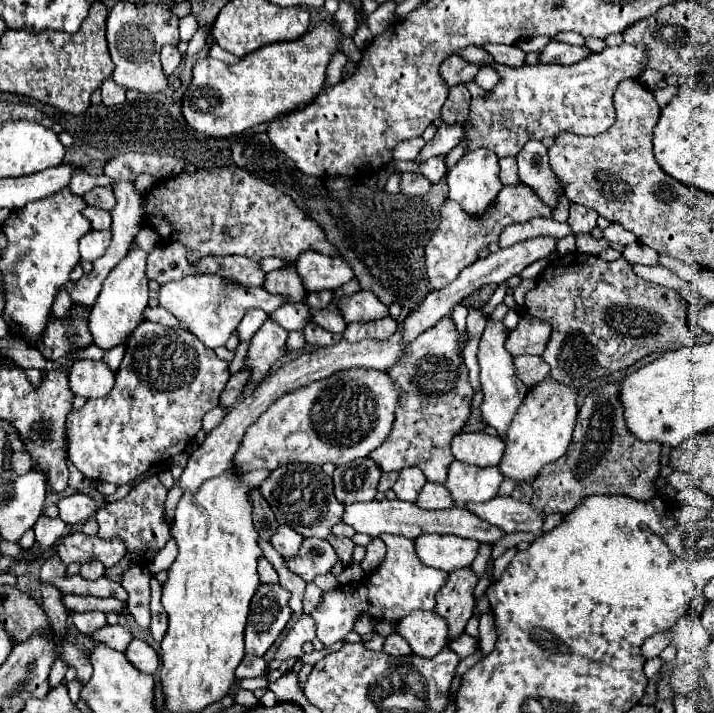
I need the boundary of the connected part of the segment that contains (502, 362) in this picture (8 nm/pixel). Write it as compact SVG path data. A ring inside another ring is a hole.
M487 320L485 332L481 336L479 342L479 352L477 352L477 360L481 366L481 388L483 388L483 404L481 404L481 412L483 412L483 420L493 426L501 438L505 440L505 432L517 412L517 408L521 406L525 394L529 392L529 388L515 376L515 366L513 366L513 356L503 348L505 338L507 338L509 330L505 328L503 322L497 320Z

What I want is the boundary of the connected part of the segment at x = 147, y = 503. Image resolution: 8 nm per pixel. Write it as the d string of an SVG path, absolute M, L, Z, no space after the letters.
M151 476L149 480L143 480L141 484L137 484L125 498L117 500L117 502L109 502L103 508L97 510L95 518L99 522L99 538L103 540L111 540L111 538L119 538L125 542L127 546L127 556L125 560L121 560L121 564L115 564L113 568L105 570L105 576L113 582L121 582L123 572L131 566L131 564L141 564L147 566L153 556L167 544L167 540L171 538L171 526L165 520L163 514L163 504L167 498L167 490L163 488L163 484L159 482L157 476Z

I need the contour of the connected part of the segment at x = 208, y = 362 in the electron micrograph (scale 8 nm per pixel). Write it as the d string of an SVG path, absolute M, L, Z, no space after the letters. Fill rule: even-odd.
M145 320L135 328L127 342L125 358L115 374L113 390L103 398L89 398L83 408L69 412L65 428L69 436L67 450L71 462L89 480L113 482L115 486L135 480L153 464L169 460L187 448L201 430L201 418L205 412L219 404L219 396L229 378L229 362L217 358L211 348L205 348L205 344L197 340L197 336L185 330L169 330Z

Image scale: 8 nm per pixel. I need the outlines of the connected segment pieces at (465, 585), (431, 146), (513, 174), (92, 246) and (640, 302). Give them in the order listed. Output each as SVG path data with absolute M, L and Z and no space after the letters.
M471 568L457 570L449 574L447 584L437 592L435 614L439 614L449 628L449 640L463 634L467 620L473 616L475 596L473 590L477 586L477 576Z
M441 124L435 138L421 148L415 162L427 162L429 158L435 158L435 156L447 156L461 142L461 134L463 134L463 130L459 124L457 126Z
M501 158L499 160L499 166L501 166L501 182L505 184L505 186L513 186L513 184L521 184L521 180L519 180L519 176L517 176L517 162L515 162L515 158Z
M91 230L89 234L85 234L79 240L79 254L81 254L81 262L95 262L97 258L101 258L107 250L107 246L111 244L111 232L97 232Z
M585 254L567 256L557 262L557 272L555 260L551 260L537 276L535 288L525 294L527 314L545 320L551 326L551 338L543 352L543 360L551 366L549 376L553 380L565 386L583 388L591 382L621 374L643 358L695 344L687 326L687 304L679 292L639 278L625 258L615 262L597 260L599 264L589 264L585 258Z

